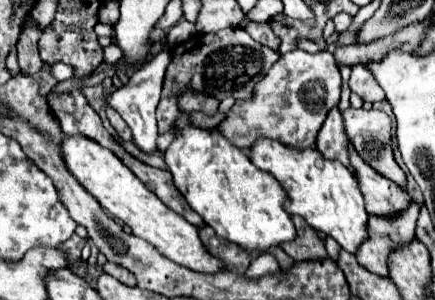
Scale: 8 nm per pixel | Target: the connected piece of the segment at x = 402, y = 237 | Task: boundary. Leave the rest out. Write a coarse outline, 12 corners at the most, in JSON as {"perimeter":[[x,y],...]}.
{"perimeter":[[418,204],[398,218],[370,216],[370,238],[356,254],[378,276],[388,256],[416,240]]}

